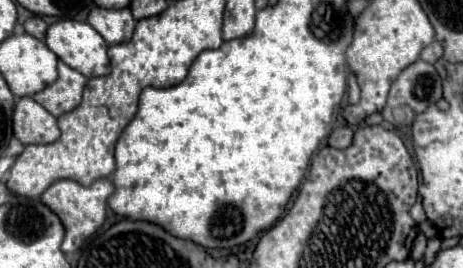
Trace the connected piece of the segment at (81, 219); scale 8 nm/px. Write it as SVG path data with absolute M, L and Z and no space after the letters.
M101 178L95 180L91 186L81 186L75 180L57 180L41 194L41 202L51 208L65 226L65 240L61 244L63 252L75 252L105 222L105 208L111 192L113 182L109 178Z

